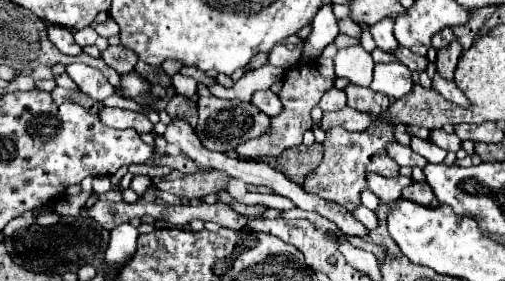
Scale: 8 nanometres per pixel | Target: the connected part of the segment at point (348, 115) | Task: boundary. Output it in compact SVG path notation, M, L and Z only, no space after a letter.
M340 109L340 111L334 111L334 113L324 113L322 121L320 121L320 129L328 131L332 127L344 127L348 131L362 131L370 125L370 117L368 113L360 113L356 109Z

